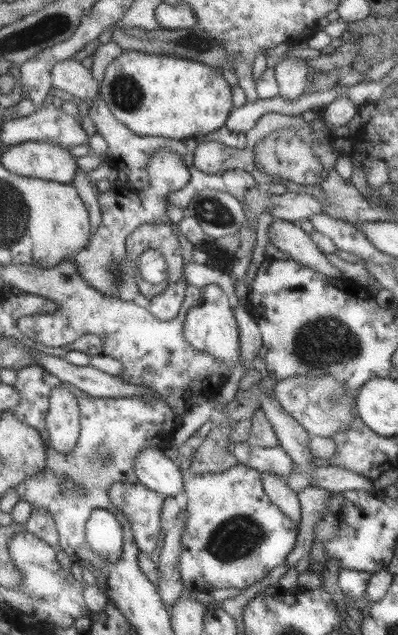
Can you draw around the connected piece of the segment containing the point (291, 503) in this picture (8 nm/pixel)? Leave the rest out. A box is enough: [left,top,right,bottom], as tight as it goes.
[261,473,301,523]

